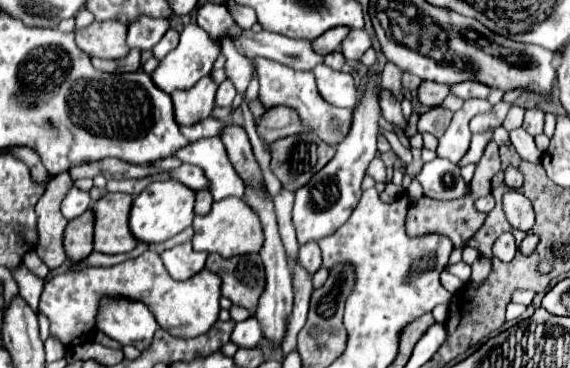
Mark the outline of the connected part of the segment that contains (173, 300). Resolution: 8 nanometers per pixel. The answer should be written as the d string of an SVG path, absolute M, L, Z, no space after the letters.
M146 251L140 257L128 259L114 267L86 267L64 275L54 275L44 285L40 311L50 319L50 335L58 337L66 347L80 345L94 337L94 317L102 295L126 295L130 299L144 301L144 305L156 317L158 325L170 335L198 337L202 333L208 333L218 321L222 297L220 285L222 279L208 269L202 269L202 273L198 273L198 277L192 277L190 281L174 281L166 273L160 255L154 251Z

